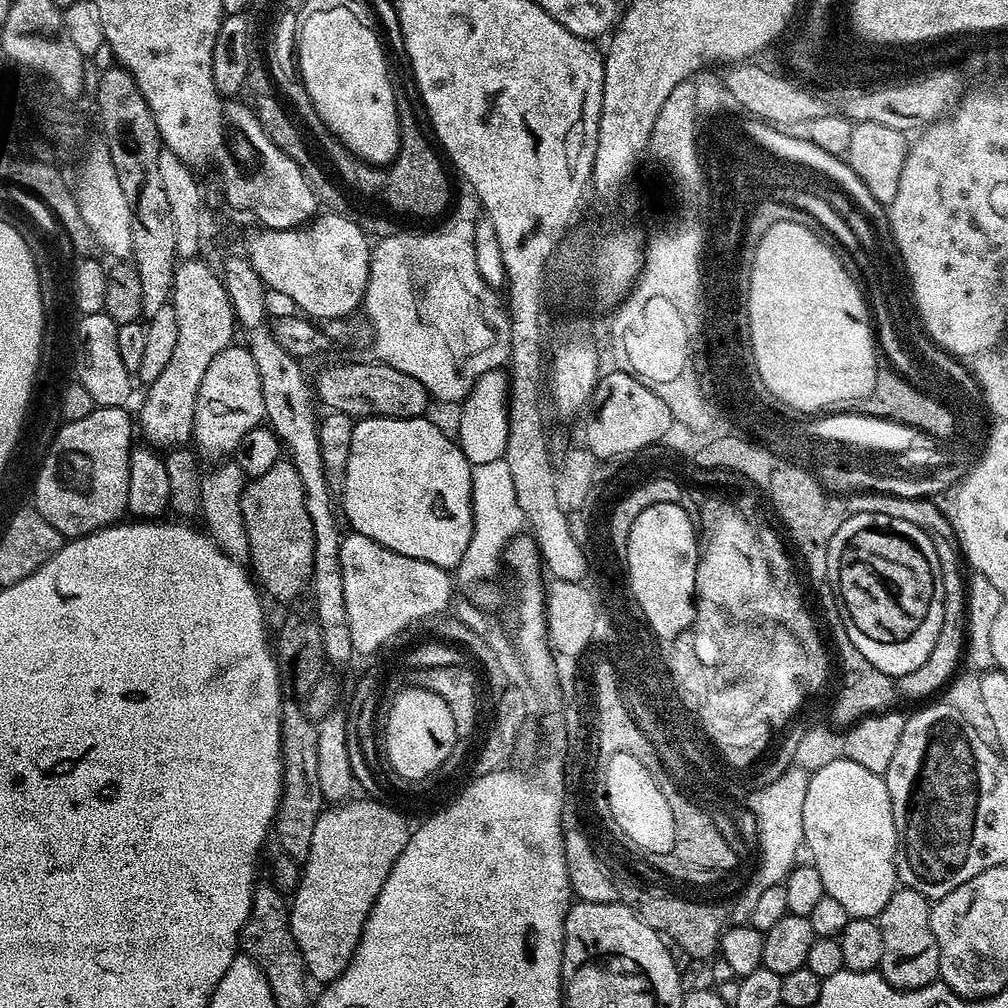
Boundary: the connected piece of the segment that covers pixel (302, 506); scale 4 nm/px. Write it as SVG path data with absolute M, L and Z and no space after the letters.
M281 458L277 464L270 466L270 470L266 470L266 474L253 476L245 483L242 518L246 522L248 560L259 587L267 595L269 592L280 604L294 603L303 592L305 595L309 591L312 582L314 526L310 524L310 514L306 512L306 494L302 490L302 478L298 478L298 470L291 460Z

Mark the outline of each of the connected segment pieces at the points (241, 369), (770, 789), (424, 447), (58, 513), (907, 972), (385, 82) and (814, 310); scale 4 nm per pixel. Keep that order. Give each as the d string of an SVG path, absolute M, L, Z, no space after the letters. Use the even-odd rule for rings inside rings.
M233 346L222 350L210 362L198 388L198 402L194 410L194 448L201 457L209 456L212 462L231 457L246 430L261 427L265 419L262 402L262 382L258 378L258 366L247 347Z
M798 767L787 769L780 778L765 787L758 800L758 844L760 846L760 864L751 873L749 881L733 899L732 908L726 912L729 927L748 923L751 911L755 909L759 896L771 886L783 883L799 859L798 850L804 844L804 827L802 826L803 803L806 802L806 789L809 785L809 773Z
M427 415L414 418L366 416L354 423L350 458L344 471L342 516L349 529L406 558L418 558L439 568L459 569L472 533L472 470L459 443Z
M96 408L86 418L69 420L63 424L63 431L52 448L48 468L40 476L40 509L42 518L50 522L65 538L88 536L100 528L109 528L128 512L128 491L130 490L130 453L134 447L134 420L128 417L129 409Z
M900 886L886 902L878 923L882 930L882 958L878 969L881 976L898 989L921 988L937 983L940 974L940 955L934 930L930 930L930 902L918 890Z
M340 8L340 12L320 12L307 20L304 28L304 45L297 47L296 56L304 56L299 62L300 76L306 92L313 102L314 110L331 132L358 158L368 164L388 166L399 154L400 123L397 112L398 94L392 89L388 77L390 64L381 60L380 52L385 48L379 40L377 29L368 32Z
M778 221L766 230L755 247L754 270L749 274L747 304L748 317L752 319L752 336L756 339L756 360L760 360L760 372L764 372L764 380L768 380L768 385L772 387L772 392L776 392L776 396L784 396L788 404L798 408L807 408L810 414L820 414L825 410L835 409L837 407L835 404L851 405L866 394L870 394L870 390L874 390L874 378L878 371L876 365L878 341L874 335L874 325L870 319L867 303L860 293L857 277L846 271L840 259L818 239L812 228L796 225L790 221Z

